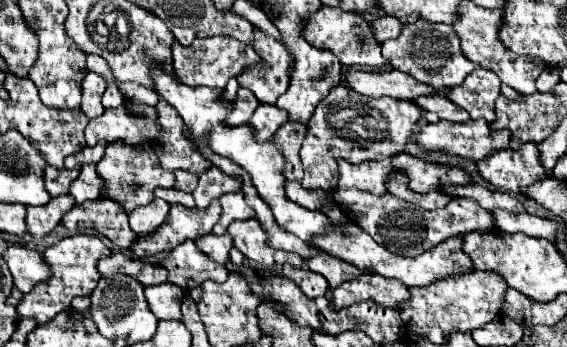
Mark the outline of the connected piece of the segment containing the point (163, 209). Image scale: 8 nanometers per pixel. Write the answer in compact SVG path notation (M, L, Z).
M155 198L151 204L147 206L137 206L135 210L129 212L129 224L137 234L153 234L153 230L157 230L169 212L169 204L161 198Z

